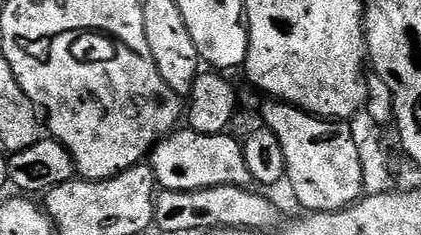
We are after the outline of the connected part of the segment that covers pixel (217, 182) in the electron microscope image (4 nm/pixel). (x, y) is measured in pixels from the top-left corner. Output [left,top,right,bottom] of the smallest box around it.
[148,127,251,191]

